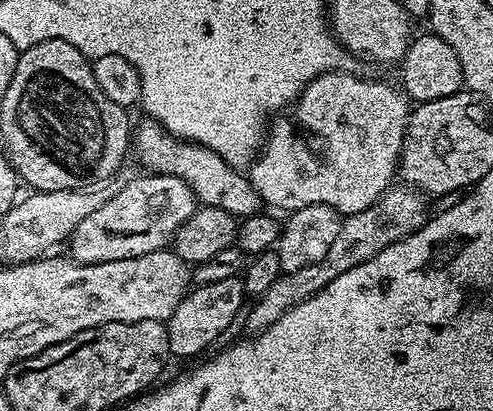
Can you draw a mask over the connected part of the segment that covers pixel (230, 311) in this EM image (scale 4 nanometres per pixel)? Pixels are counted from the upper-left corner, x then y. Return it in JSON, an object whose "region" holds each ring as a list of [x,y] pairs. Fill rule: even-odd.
{"region":[[[238,277],[191,286],[184,301],[176,305],[176,313],[172,313],[172,317],[165,322],[170,355],[193,360],[209,352],[209,347],[233,325],[234,318],[242,307],[242,299],[244,300],[244,288],[241,278]]]}

